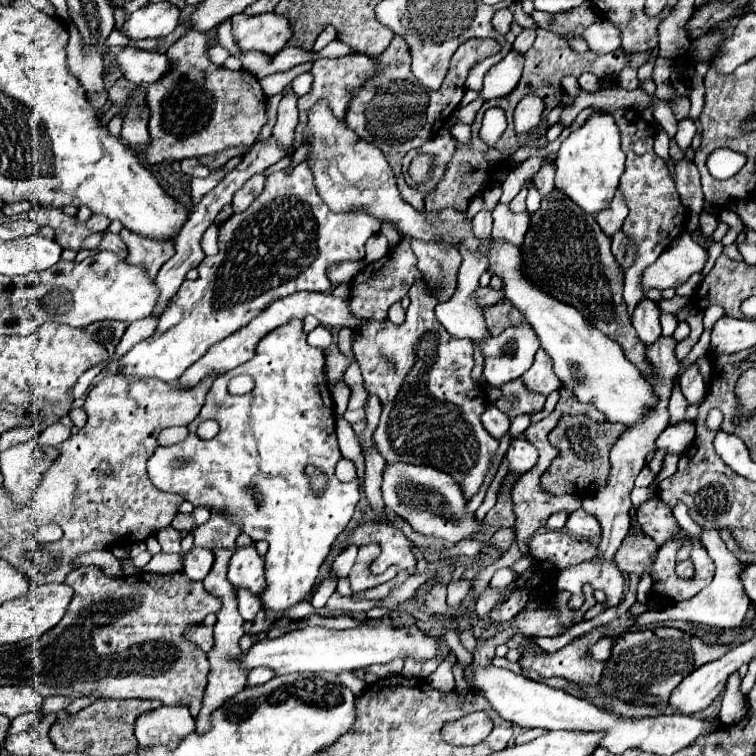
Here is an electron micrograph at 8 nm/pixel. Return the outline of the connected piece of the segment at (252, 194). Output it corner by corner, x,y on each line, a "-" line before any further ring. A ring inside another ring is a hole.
257,174
257,176
253,176
253,178
235,194
235,198
233,198
233,212
243,212
243,210
259,196
259,192
261,192
261,188
263,188
261,182
265,182
265,176
263,176
263,174

